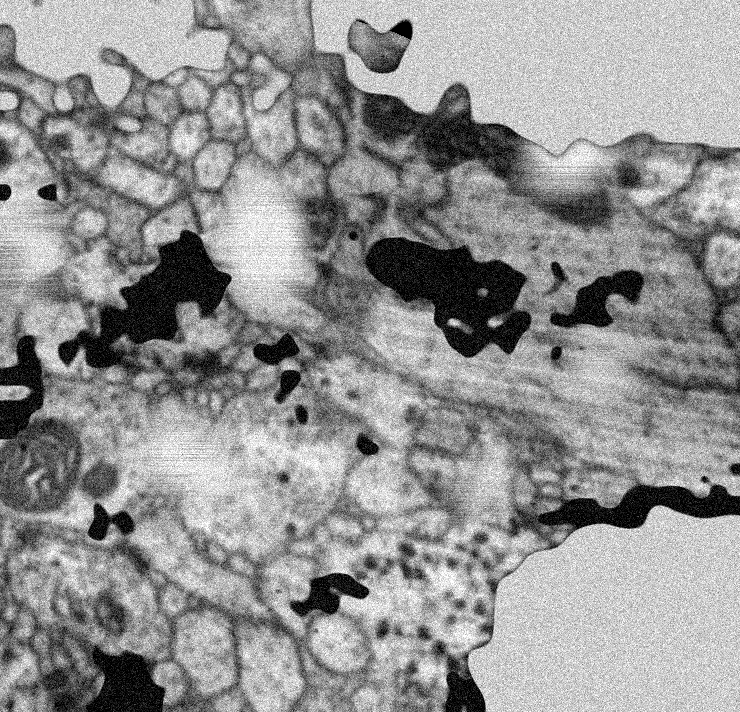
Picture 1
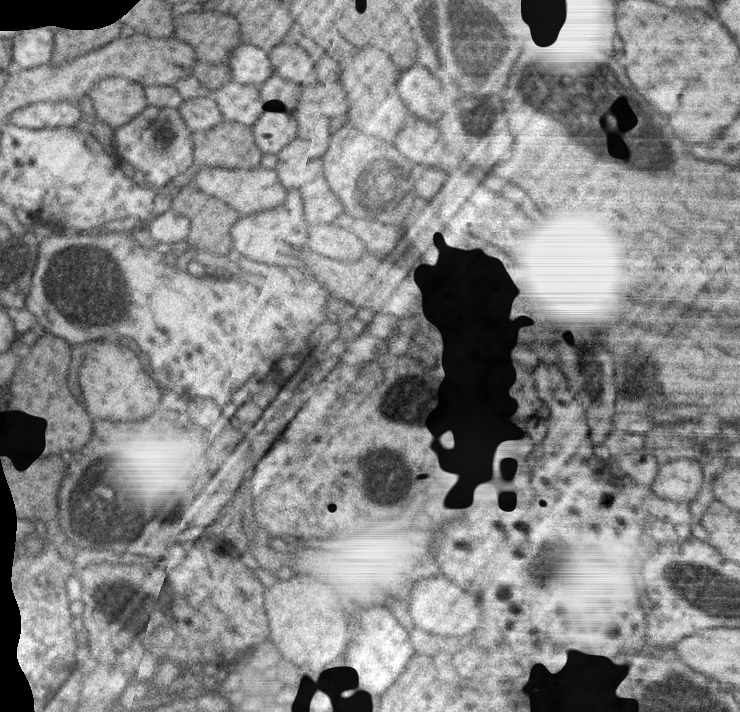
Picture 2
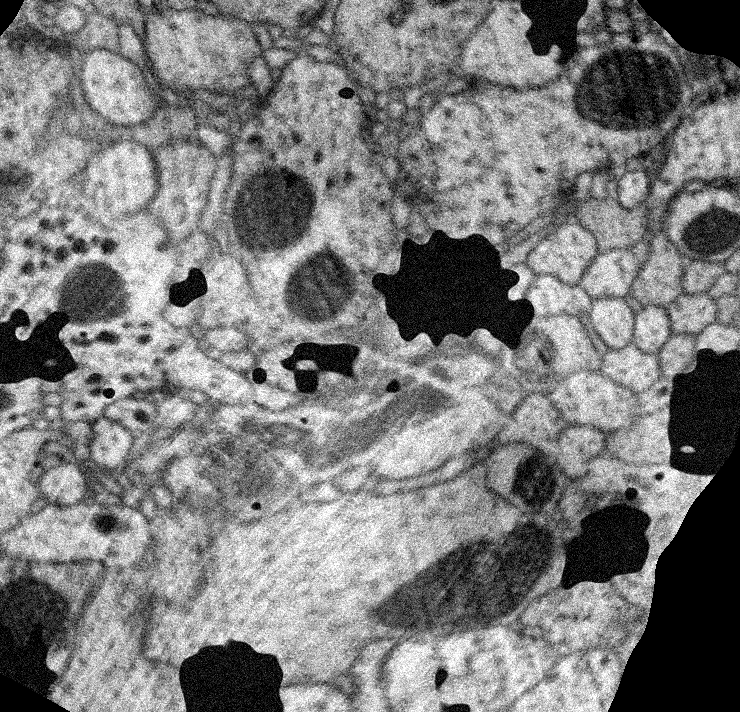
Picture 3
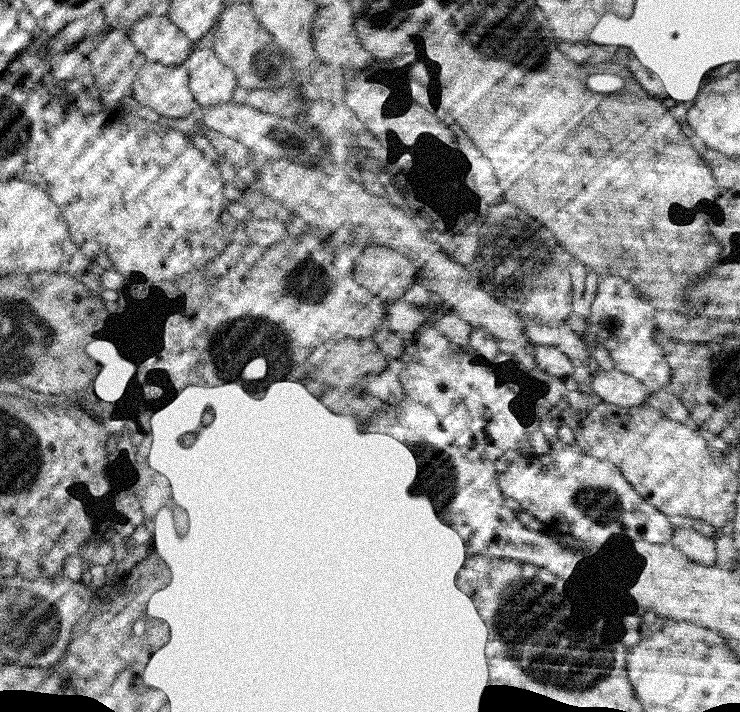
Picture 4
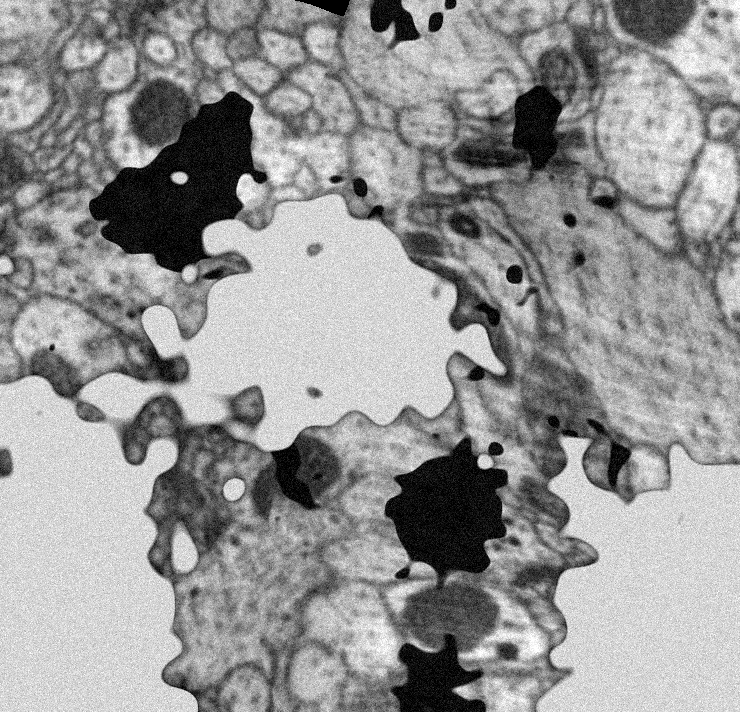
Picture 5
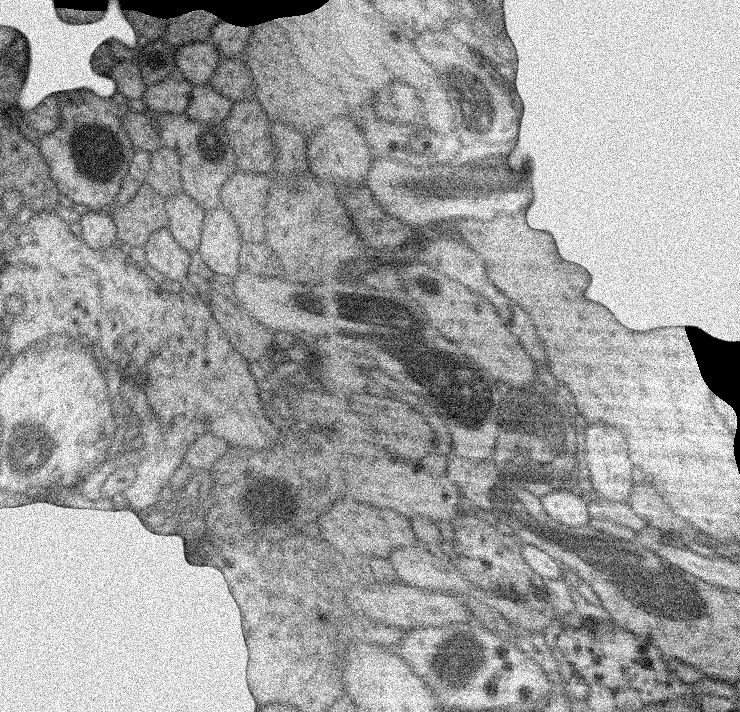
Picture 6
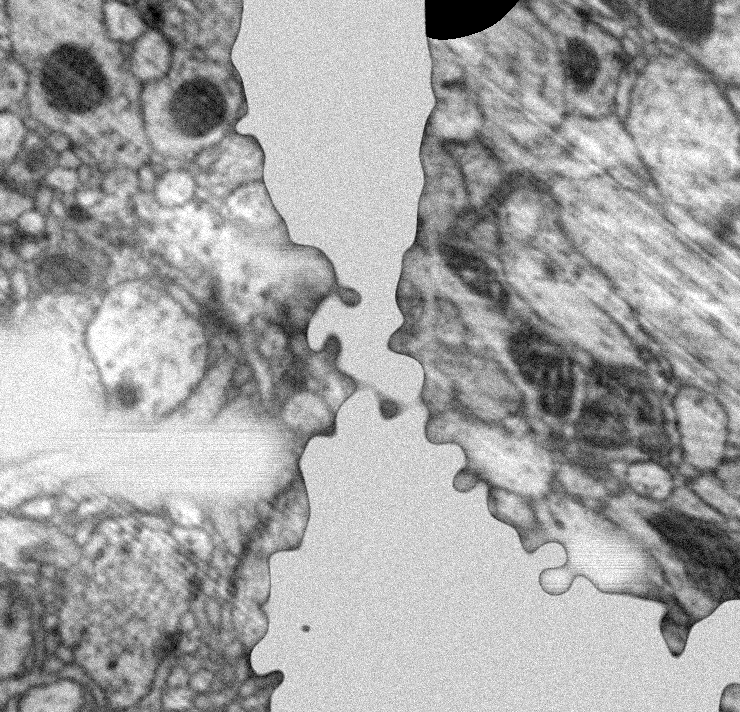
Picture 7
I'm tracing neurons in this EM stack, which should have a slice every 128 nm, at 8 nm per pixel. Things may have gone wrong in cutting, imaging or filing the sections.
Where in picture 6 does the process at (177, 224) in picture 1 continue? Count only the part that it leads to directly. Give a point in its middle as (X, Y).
(163, 253)

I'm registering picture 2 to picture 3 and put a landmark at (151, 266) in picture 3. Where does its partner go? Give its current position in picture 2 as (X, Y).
(499, 542)

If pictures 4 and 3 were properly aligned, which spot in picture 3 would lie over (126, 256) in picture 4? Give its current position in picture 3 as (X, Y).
(424, 130)

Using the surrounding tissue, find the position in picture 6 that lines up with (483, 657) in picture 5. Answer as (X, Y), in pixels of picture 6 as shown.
(485, 702)

